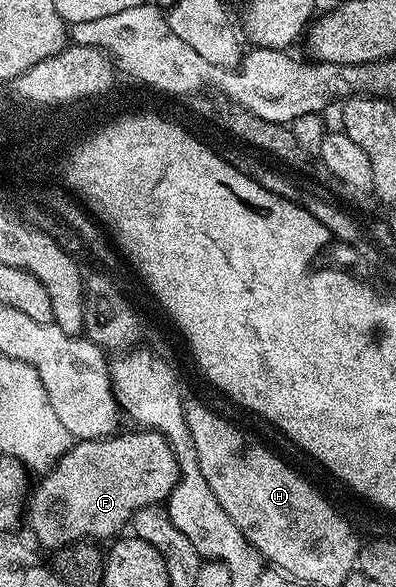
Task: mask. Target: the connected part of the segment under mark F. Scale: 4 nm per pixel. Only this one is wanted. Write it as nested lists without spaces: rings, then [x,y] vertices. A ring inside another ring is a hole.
[[[120,432],[118,435],[102,437],[96,441],[76,440],[71,450],[38,478],[36,485],[34,482],[25,501],[25,525],[31,528],[32,535],[45,548],[58,551],[84,539],[103,543],[106,537],[118,538],[128,528],[134,513],[166,502],[173,487],[179,482],[179,464],[175,452],[159,433],[131,432],[135,433]]]

